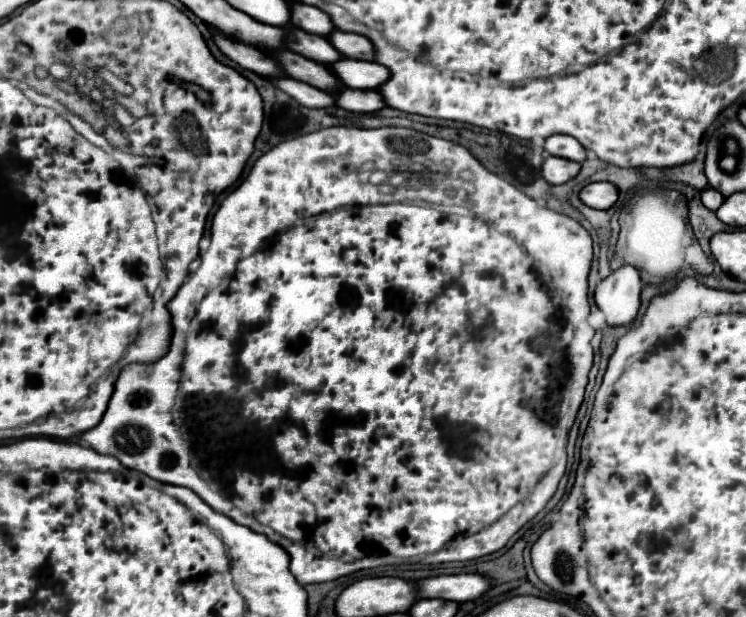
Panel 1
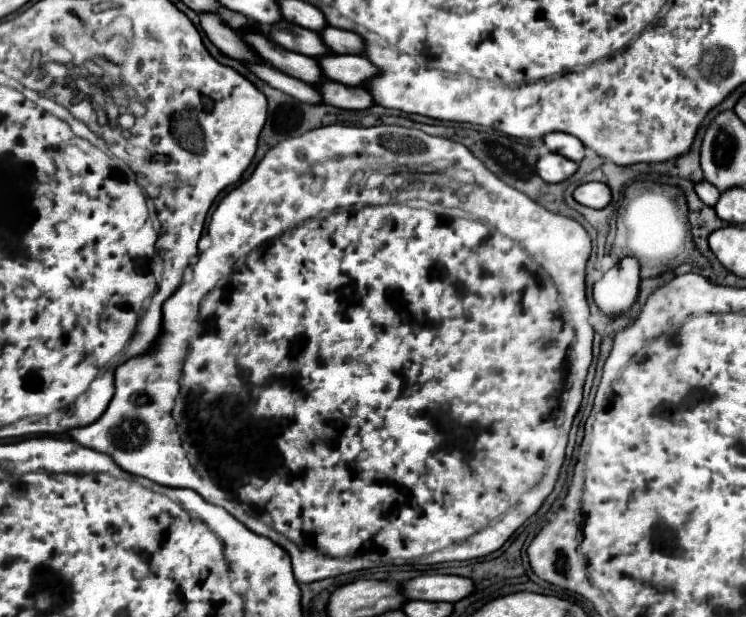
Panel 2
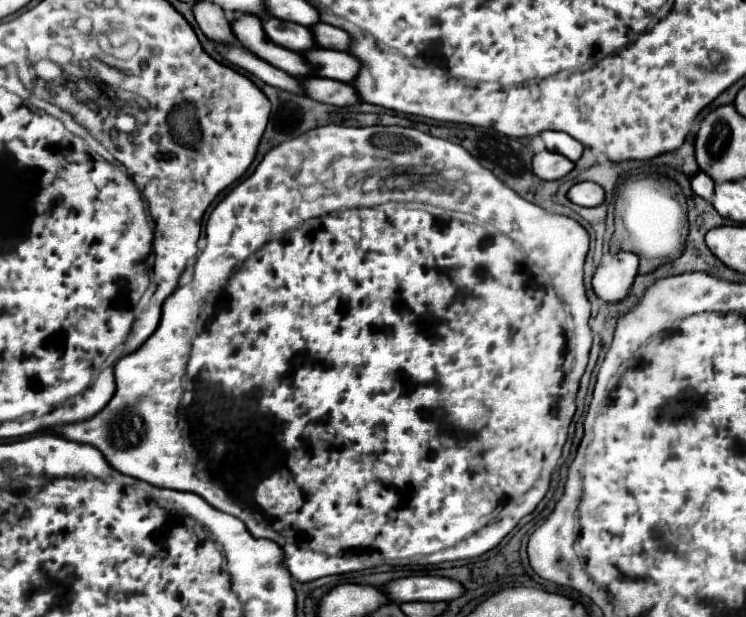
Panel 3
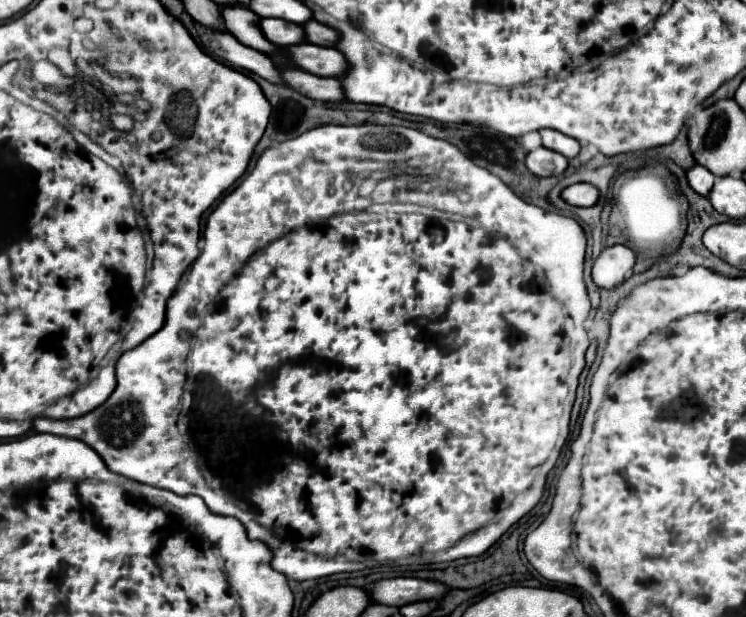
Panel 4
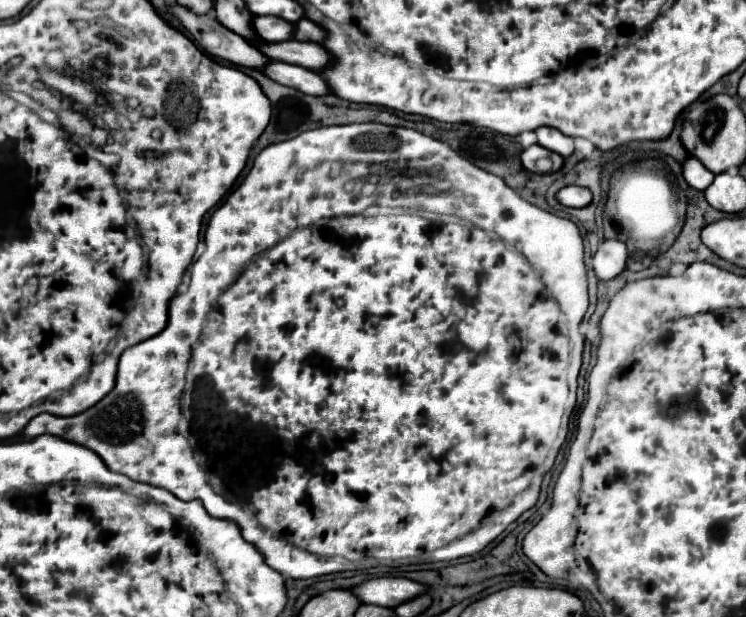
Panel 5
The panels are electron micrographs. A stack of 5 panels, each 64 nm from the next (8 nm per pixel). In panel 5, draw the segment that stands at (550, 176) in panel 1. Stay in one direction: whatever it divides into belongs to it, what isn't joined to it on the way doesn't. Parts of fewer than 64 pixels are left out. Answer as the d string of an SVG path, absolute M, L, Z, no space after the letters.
M534 144L526 150L522 150L520 154L520 160L522 160L522 166L530 172L536 172L536 174L548 174L548 172L558 172L564 164L564 158L540 144Z

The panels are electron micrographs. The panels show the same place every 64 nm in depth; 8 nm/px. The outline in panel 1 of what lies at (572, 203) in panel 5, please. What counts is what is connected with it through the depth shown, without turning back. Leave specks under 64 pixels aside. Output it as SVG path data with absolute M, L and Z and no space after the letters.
M592 182L578 192L578 198L586 206L592 206L596 210L608 210L618 200L618 190L610 182Z

